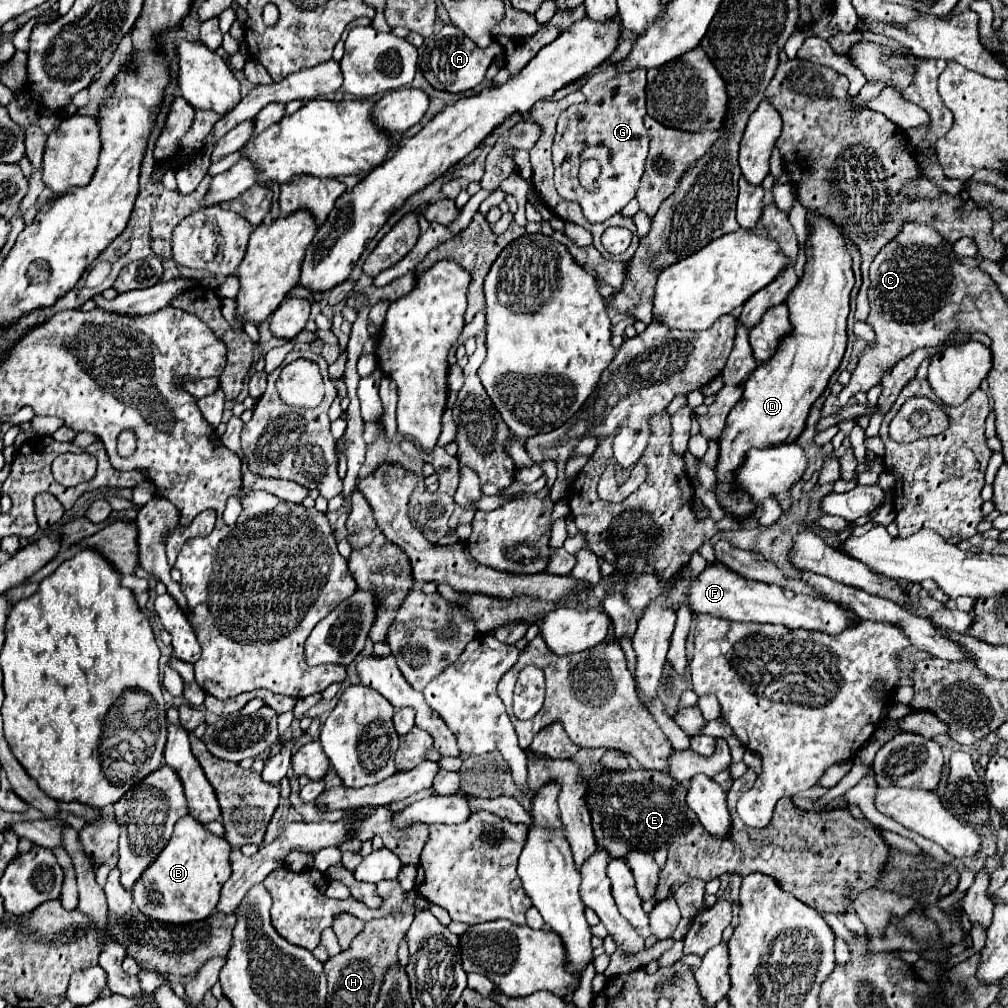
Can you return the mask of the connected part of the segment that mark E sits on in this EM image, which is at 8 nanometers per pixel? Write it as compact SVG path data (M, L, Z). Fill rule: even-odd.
M596 768L594 776L596 782L590 784L588 790L588 808L598 846L608 850L614 858L624 858L632 848L654 852L660 846L668 846L668 862L660 872L656 892L658 900L670 896L670 886L674 882L688 882L692 878L710 882L728 872L740 876L762 872L772 876L784 892L794 894L820 914L832 912L842 916L850 912L850 890L868 890L876 886L888 862L890 848L880 832L868 820L856 820L850 812L840 812L838 808L836 812L806 812L794 806L790 798L782 798L774 808L770 826L756 830L742 824L736 814L736 802L754 786L752 768L748 768L728 792L732 832L726 840L716 840L704 832L696 814L684 802L684 786L668 774L656 770L604 772ZM768 854L772 854L772 858Z

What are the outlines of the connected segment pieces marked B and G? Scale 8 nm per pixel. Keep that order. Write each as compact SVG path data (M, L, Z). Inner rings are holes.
M184 816L174 826L174 834L168 846L132 888L134 904L146 916L170 924L204 920L206 916L214 914L220 898L220 888L232 874L228 856L230 844L224 838L204 830L204 826L192 816Z
M604 64L600 72L596 72L584 86L582 92L586 96L586 104L570 106L566 112L562 112L558 124L556 124L556 136L552 144L552 162L554 162L554 182L556 190L564 200L576 200L584 216L590 224L600 224L608 220L610 216L618 214L634 196L644 172L644 162L648 156L648 136L642 118L646 116L646 70L638 68L628 74L616 74L614 64ZM596 158L602 164L602 174L598 178L598 192L586 192L578 182L578 168L584 160Z

